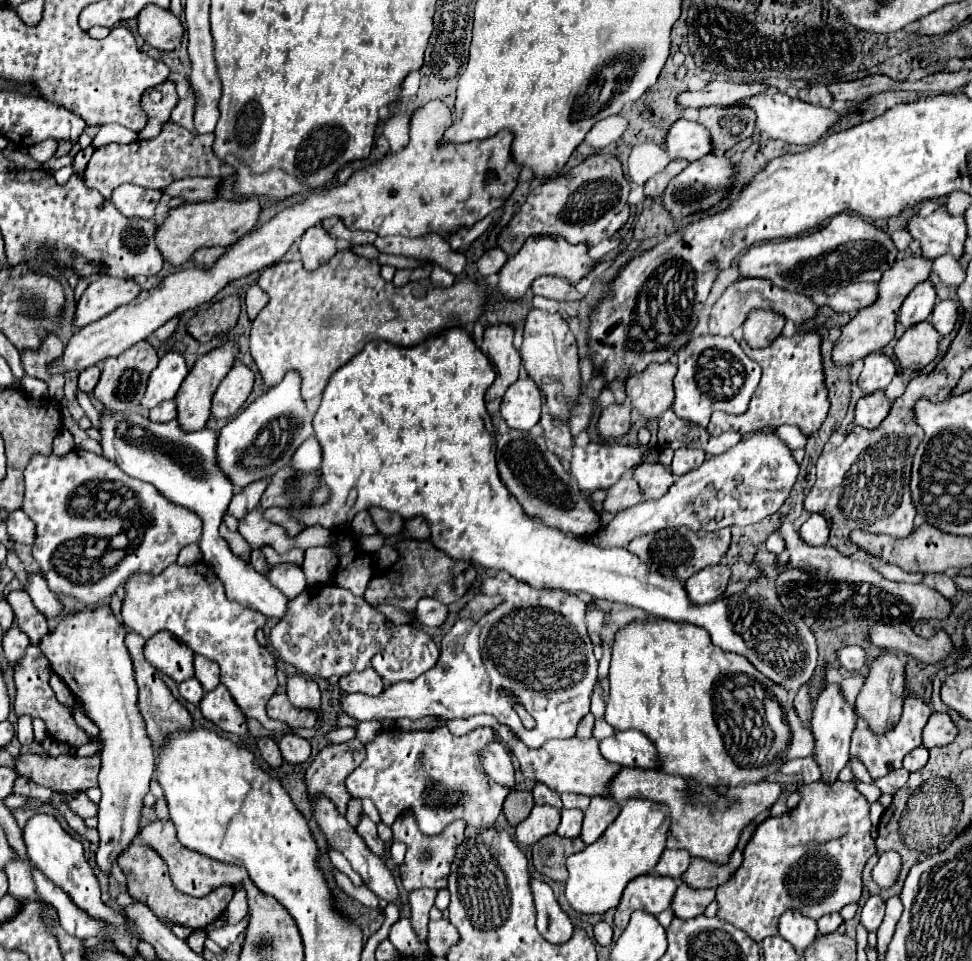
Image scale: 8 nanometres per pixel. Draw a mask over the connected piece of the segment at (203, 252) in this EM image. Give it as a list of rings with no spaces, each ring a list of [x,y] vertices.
[[[200,248],[194,252],[192,258],[198,266],[212,266],[224,252],[226,252],[226,248]]]

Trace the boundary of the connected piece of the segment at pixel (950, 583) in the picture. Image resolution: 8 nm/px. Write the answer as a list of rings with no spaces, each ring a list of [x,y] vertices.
[[[936,574],[934,576],[934,588],[944,596],[944,598],[952,598],[954,594],[956,594],[956,584],[954,584],[954,580],[952,578],[948,578],[946,574]]]

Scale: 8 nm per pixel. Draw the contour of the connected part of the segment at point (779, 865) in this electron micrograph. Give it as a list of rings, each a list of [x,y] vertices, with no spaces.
[[[822,780],[802,786],[802,800],[798,808],[782,814],[780,818],[766,818],[744,848],[744,862],[730,882],[716,888],[718,916],[736,928],[744,930],[752,940],[762,942],[768,936],[778,936],[778,918],[786,910],[800,910],[804,916],[818,920],[824,914],[840,912],[846,904],[854,904],[862,894],[862,870],[870,856],[876,854],[870,836],[870,804],[852,782],[826,784]]]

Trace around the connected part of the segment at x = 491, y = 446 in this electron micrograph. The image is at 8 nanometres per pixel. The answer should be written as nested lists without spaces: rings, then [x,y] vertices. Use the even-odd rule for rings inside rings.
[[[450,328],[446,330],[444,334],[436,336],[436,338],[430,338],[418,346],[410,346],[410,348],[404,348],[404,346],[394,346],[386,340],[372,340],[364,346],[364,350],[354,356],[348,364],[344,364],[342,368],[338,368],[326,390],[324,390],[324,396],[322,396],[322,404],[314,416],[314,434],[322,446],[322,480],[324,484],[328,486],[330,490],[330,498],[326,502],[326,506],[320,507],[308,507],[304,510],[287,510],[289,514],[294,514],[300,522],[306,522],[306,524],[320,524],[328,530],[332,528],[342,528],[342,526],[348,526],[352,522],[352,518],[362,512],[362,510],[368,510],[368,508],[384,508],[384,510],[390,510],[390,512],[398,512],[400,516],[404,518],[414,518],[414,516],[424,516],[432,528],[432,542],[436,548],[444,550],[450,558],[454,560],[472,560],[476,562],[478,566],[484,566],[484,568],[492,568],[492,570],[506,570],[510,576],[514,576],[516,580],[520,582],[526,582],[530,584],[532,588],[546,588],[546,590],[564,590],[564,592],[570,592],[570,594],[578,594],[578,592],[586,592],[590,594],[592,598],[602,598],[602,600],[610,600],[610,602],[624,602],[624,604],[630,604],[630,606],[636,606],[636,608],[642,608],[644,612],[648,612],[650,616],[656,616],[656,618],[666,618],[666,620],[674,620],[674,622],[690,622],[690,624],[696,624],[696,626],[702,626],[708,630],[710,638],[712,638],[712,644],[722,648],[724,652],[732,652],[732,654],[744,654],[744,658],[750,660],[750,664],[762,672],[764,676],[768,676],[774,684],[780,684],[782,688],[786,688],[790,694],[796,694],[800,690],[800,686],[808,684],[814,670],[816,670],[816,662],[818,662],[818,650],[816,650],[816,638],[812,634],[812,630],[806,626],[806,620],[804,618],[796,618],[792,612],[786,612],[784,606],[780,604],[780,600],[768,600],[768,598],[762,598],[758,596],[756,592],[740,592],[740,594],[732,594],[732,596],[724,596],[712,604],[692,604],[688,594],[686,594],[686,588],[680,580],[676,578],[664,578],[660,572],[652,572],[650,564],[648,562],[642,562],[638,556],[630,554],[626,548],[600,548],[600,546],[594,546],[594,544],[588,544],[588,542],[580,542],[572,536],[566,536],[564,532],[556,530],[556,528],[550,528],[550,526],[544,526],[540,518],[536,516],[528,516],[520,504],[516,502],[514,496],[510,496],[510,492],[506,490],[506,486],[500,482],[500,476],[498,476],[498,470],[496,470],[496,438],[494,438],[494,426],[492,426],[492,420],[486,412],[486,406],[484,406],[484,392],[488,390],[488,386],[494,382],[494,370],[488,362],[488,358],[480,352],[480,348],[474,344],[472,336],[464,330],[464,328]],[[350,496],[356,496],[356,500],[352,502]]]

